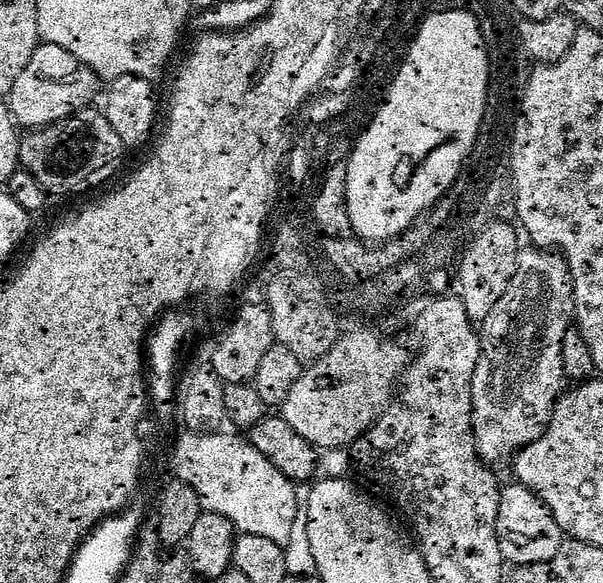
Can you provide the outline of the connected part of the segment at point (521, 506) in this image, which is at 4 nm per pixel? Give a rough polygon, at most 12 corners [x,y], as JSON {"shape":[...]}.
{"shape":[[525,485],[498,499],[498,547],[509,566],[549,561],[562,530]]}

